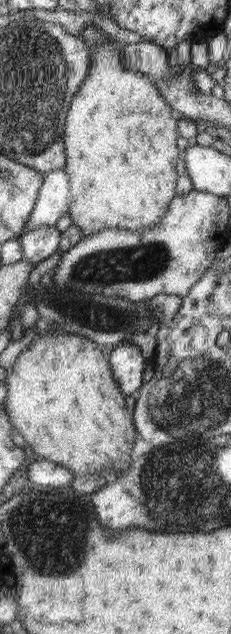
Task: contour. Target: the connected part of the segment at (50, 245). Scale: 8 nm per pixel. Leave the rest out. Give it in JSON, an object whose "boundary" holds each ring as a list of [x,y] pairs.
{"boundary":[[[41,226],[18,238],[22,247],[22,261],[37,264],[47,260],[59,248],[62,232],[56,226]]]}

